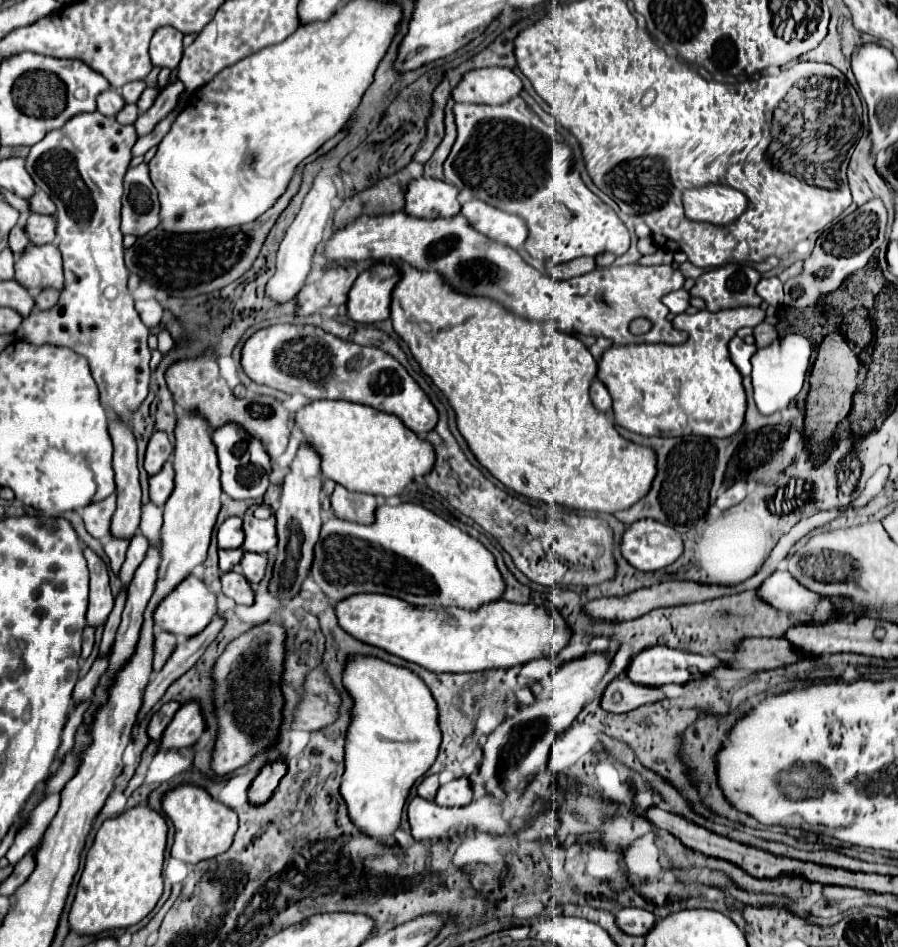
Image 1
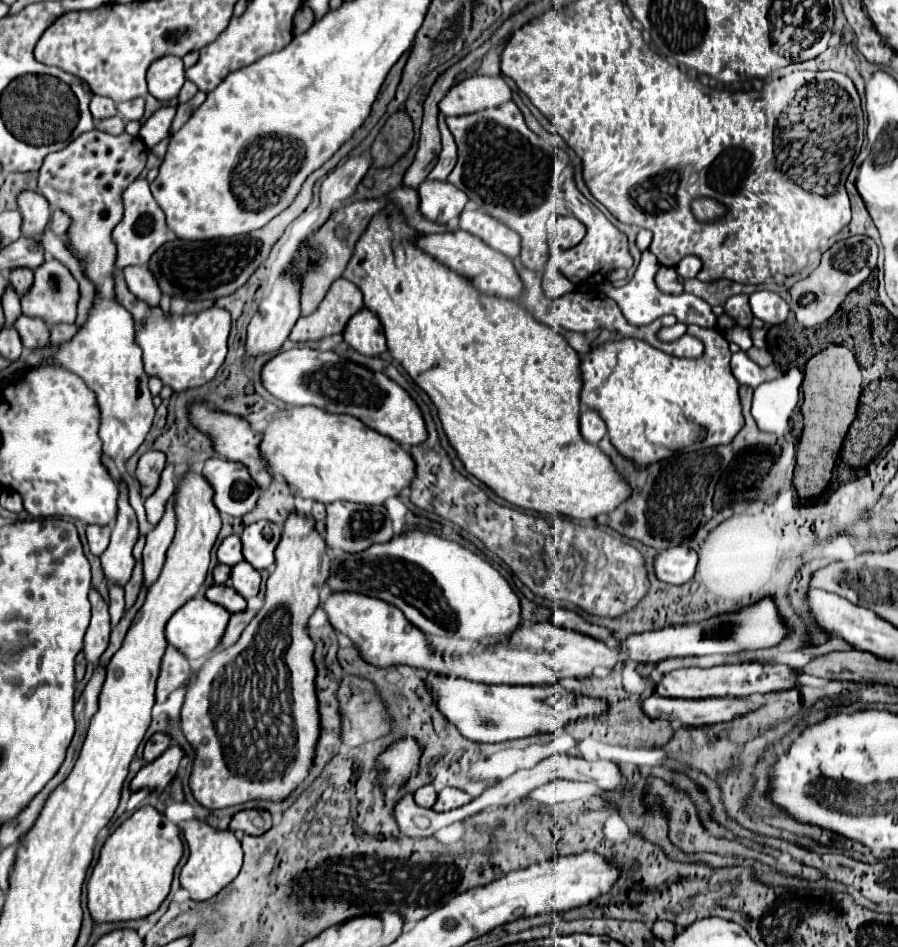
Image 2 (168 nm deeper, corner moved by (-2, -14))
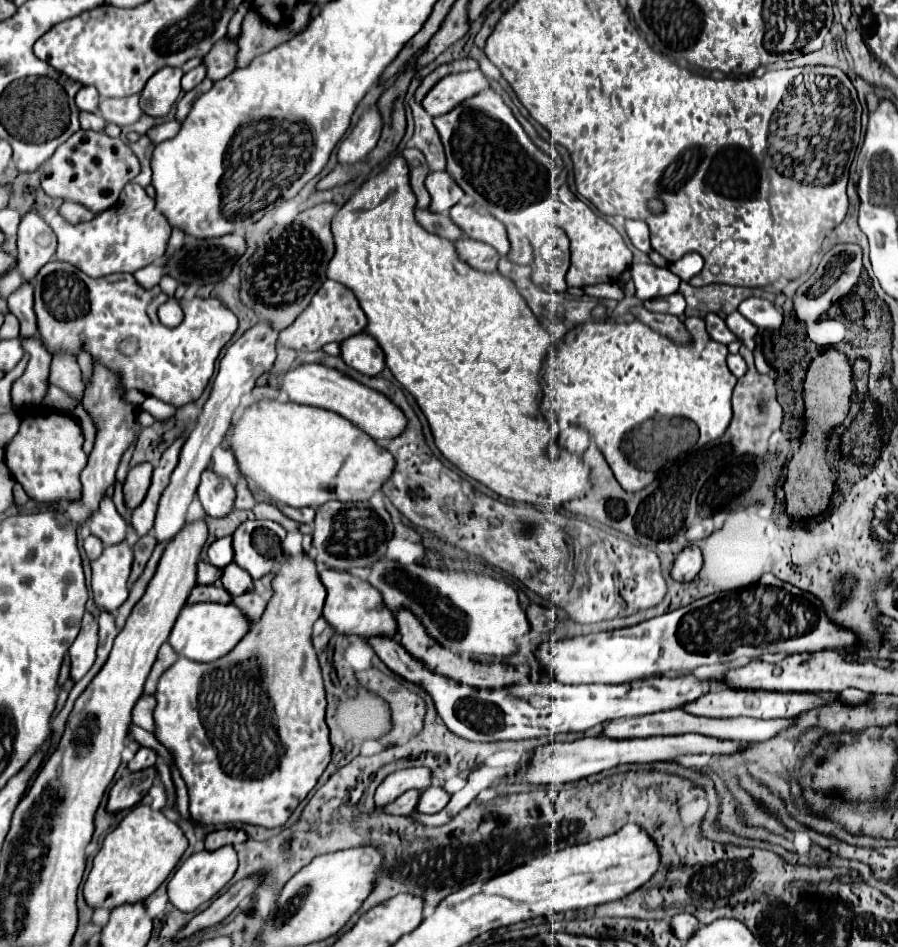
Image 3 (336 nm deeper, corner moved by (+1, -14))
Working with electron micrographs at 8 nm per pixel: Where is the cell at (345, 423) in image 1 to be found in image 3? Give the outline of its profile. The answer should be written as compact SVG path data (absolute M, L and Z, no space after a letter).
M258 401L258 403L252 403L244 409L242 413L242 419L234 421L234 427L232 427L232 435L226 439L226 443L230 445L230 449L236 453L236 461L240 465L240 471L242 475L246 475L248 479L256 481L260 487L264 487L268 491L268 495L274 499L274 501L280 501L280 503L286 503L290 507L320 507L322 503L328 503L328 501L368 501L376 491L380 491L380 487L388 481L388 475L392 475L392 467L396 467L396 461L392 459L392 453L388 453L388 449L380 447L368 433L360 431L360 427L356 427L354 423L348 423L344 417L332 413L332 411L326 411L326 409L316 409L316 407L308 407L308 405L298 405L298 403L278 403L278 401Z

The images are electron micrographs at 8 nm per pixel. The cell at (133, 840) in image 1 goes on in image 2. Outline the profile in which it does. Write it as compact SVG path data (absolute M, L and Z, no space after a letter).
M145 805L125 819L105 841L87 881L87 907L95 921L129 921L153 913L167 897L173 871L183 857L179 827L155 807Z

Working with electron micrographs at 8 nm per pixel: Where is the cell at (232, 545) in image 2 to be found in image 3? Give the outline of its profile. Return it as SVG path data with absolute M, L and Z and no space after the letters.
M222 537L216 539L210 547L208 547L208 559L214 567L224 569L228 563L232 563L234 553L232 553L232 537Z

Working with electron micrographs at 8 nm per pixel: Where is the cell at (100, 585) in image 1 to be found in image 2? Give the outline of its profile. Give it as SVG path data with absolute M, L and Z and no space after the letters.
M91 589L89 601L91 601L91 623L85 633L85 641L83 641L83 655L87 663L97 665L99 657L107 649L111 623L107 615L107 603L101 599L101 595L95 589Z

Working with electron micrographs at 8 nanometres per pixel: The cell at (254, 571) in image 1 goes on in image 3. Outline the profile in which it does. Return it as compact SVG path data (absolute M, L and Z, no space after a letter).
M230 563L222 571L224 571L222 573L222 585L232 597L238 597L238 595L254 591L254 579L248 575L248 571L238 567L236 563Z

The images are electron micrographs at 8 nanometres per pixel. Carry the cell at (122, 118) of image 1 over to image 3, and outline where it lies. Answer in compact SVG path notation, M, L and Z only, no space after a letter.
M82 111L82 113L80 113L80 125L82 125L82 129L104 131L106 121L100 119L100 115L96 115L96 113L86 113L86 111Z

